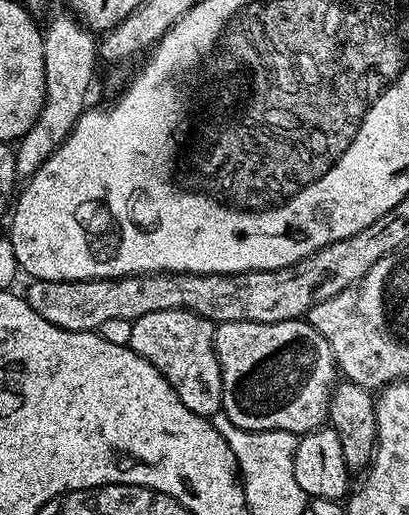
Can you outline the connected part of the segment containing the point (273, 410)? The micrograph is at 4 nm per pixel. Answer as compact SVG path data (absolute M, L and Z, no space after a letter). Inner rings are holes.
M305 319L285 320L284 322L228 322L219 323L214 329L214 349L220 362L220 374L222 375L222 411L236 426L240 426L245 432L263 432L264 430L284 430L295 434L313 432L327 423L330 414L330 396L334 393L336 383L336 365L334 355L328 346L328 342Z

